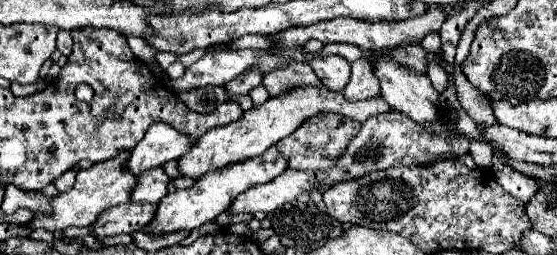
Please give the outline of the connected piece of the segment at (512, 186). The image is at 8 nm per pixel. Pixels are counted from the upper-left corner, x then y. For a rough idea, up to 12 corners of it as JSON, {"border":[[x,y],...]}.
{"border":[[493,151],[497,183],[515,199],[529,203],[537,183],[503,165],[505,155]]}

